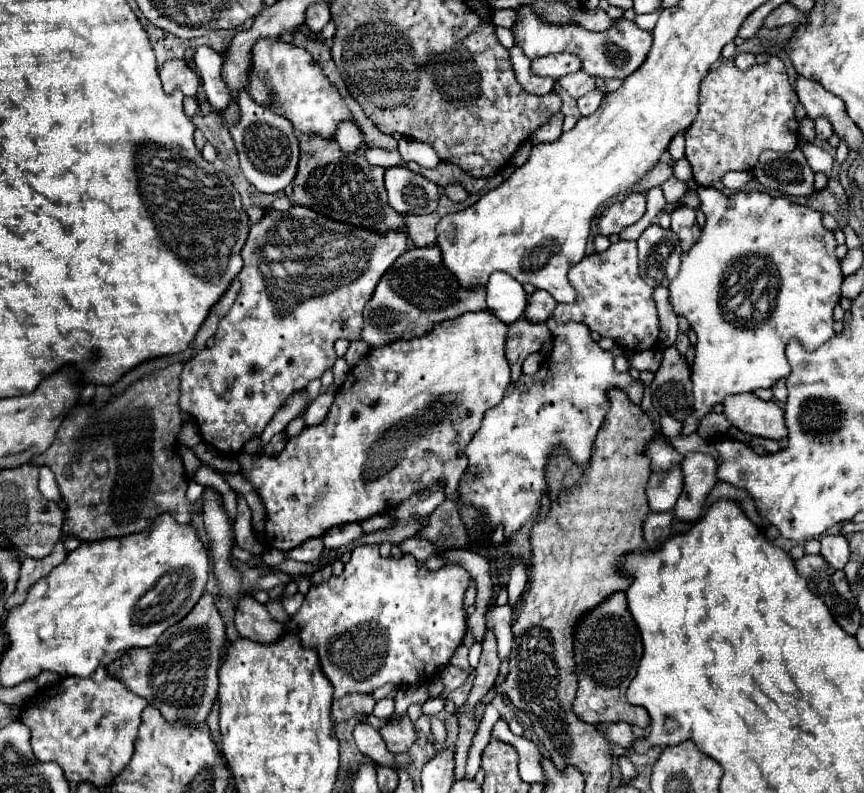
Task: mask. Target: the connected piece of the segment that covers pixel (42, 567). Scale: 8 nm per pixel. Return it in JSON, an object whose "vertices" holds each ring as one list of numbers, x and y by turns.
{"vertices":[[64,539,58,541,58,547,54,547,52,555,48,555,46,559,30,559,26,557,22,561,22,571,20,571,20,579,18,579,18,587,16,593,8,599,6,603,6,611,10,611,12,607,16,607,18,603,22,603,26,599,26,593,30,589,30,585,34,585,38,579,46,577,56,565,60,565,66,559,66,549,64,549]]}

